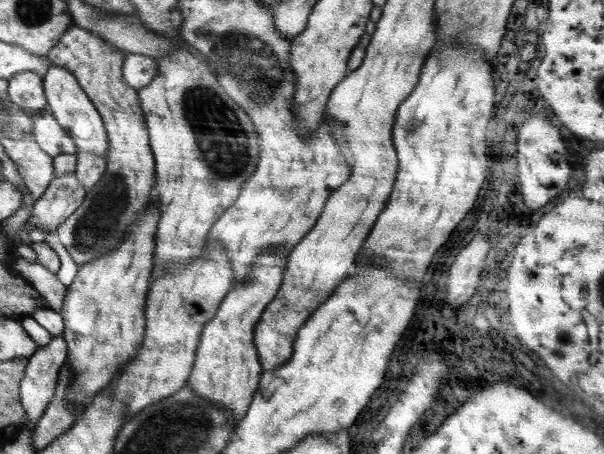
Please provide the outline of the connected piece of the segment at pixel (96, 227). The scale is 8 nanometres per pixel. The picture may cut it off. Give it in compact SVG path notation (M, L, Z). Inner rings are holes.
M73 24L47 56L52 65L68 69L76 77L105 122L110 140L105 174L87 190L82 204L54 231L80 268L115 248L135 216L144 212L154 193L155 161L137 90L123 79L126 52L98 34Z

